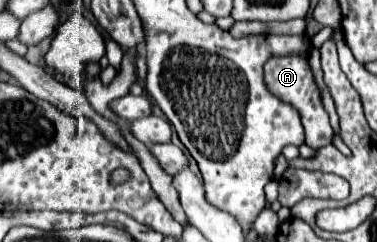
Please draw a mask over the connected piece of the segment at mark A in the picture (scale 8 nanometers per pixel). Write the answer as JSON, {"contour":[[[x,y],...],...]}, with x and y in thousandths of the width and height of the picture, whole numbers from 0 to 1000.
{"contour":[[[788,223],[714,244],[698,269],[698,318],[703,318],[708,368],[735,409],[745,409],[751,426],[777,434],[793,459],[798,500],[804,500],[804,525],[809,525],[809,599],[820,599],[830,616],[846,616],[857,599],[873,599],[878,574],[883,574],[883,533],[873,517],[873,475],[867,475],[862,442],[857,442],[851,376],[846,376],[846,360],[836,343],[836,318],[830,318],[830,293],[825,293],[820,252]]]}

